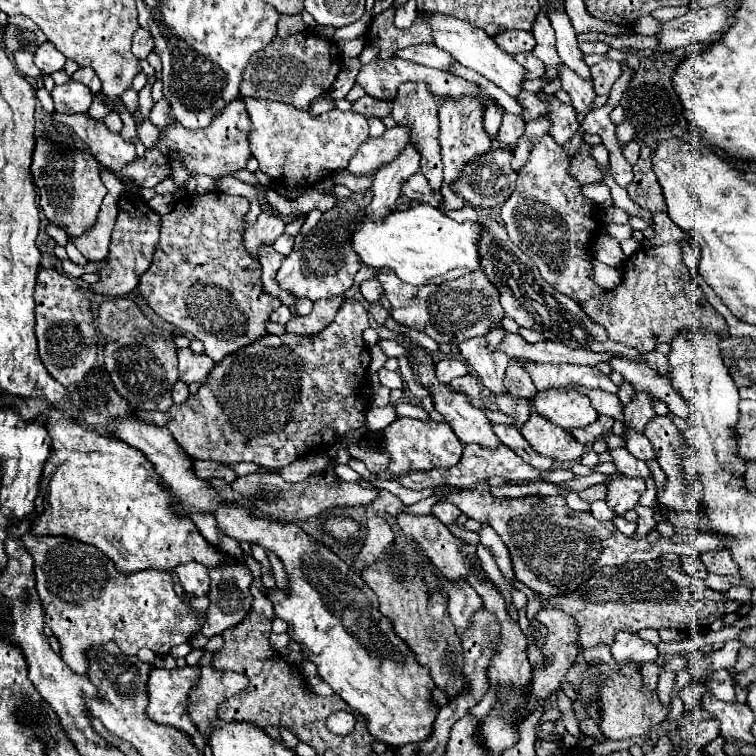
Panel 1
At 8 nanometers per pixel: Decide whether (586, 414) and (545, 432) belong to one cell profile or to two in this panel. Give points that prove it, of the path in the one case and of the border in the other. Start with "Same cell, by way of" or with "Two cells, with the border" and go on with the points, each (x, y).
Two cells, with the border (532, 411), (537, 412), (537, 414), (549, 419), (549, 422), (563, 427), (570, 432)

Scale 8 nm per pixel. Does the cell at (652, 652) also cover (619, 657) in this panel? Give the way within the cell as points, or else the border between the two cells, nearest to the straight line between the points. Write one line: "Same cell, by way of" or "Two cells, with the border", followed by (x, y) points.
Same cell, by way of (635, 648)

